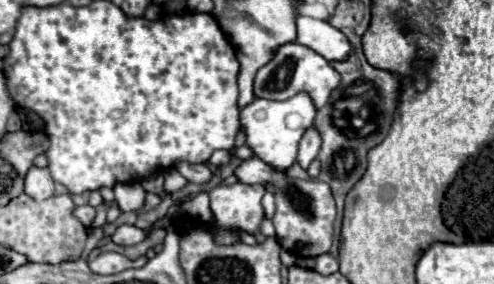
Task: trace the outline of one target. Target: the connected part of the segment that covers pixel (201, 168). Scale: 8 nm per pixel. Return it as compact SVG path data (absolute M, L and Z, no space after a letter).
M180 161L180 165L174 165L174 169L178 169L188 181L198 185L210 179L210 169L206 165L188 165L188 161Z

